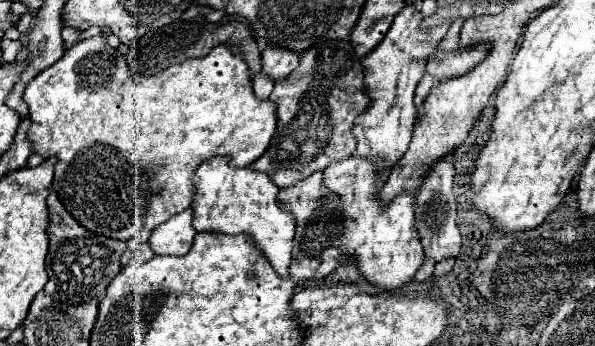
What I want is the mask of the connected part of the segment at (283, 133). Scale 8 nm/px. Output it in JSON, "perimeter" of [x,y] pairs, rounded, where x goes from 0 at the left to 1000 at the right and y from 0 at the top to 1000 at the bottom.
{"perimeter":[[[560,118],[513,147],[506,188],[482,228],[462,234],[452,292],[462,298],[466,379],[452,431],[418,483],[452,500],[469,546],[496,535],[533,494],[546,494],[560,465],[590,454],[600,419],[590,390],[590,361],[620,303],[607,176],[590,124]]]}

